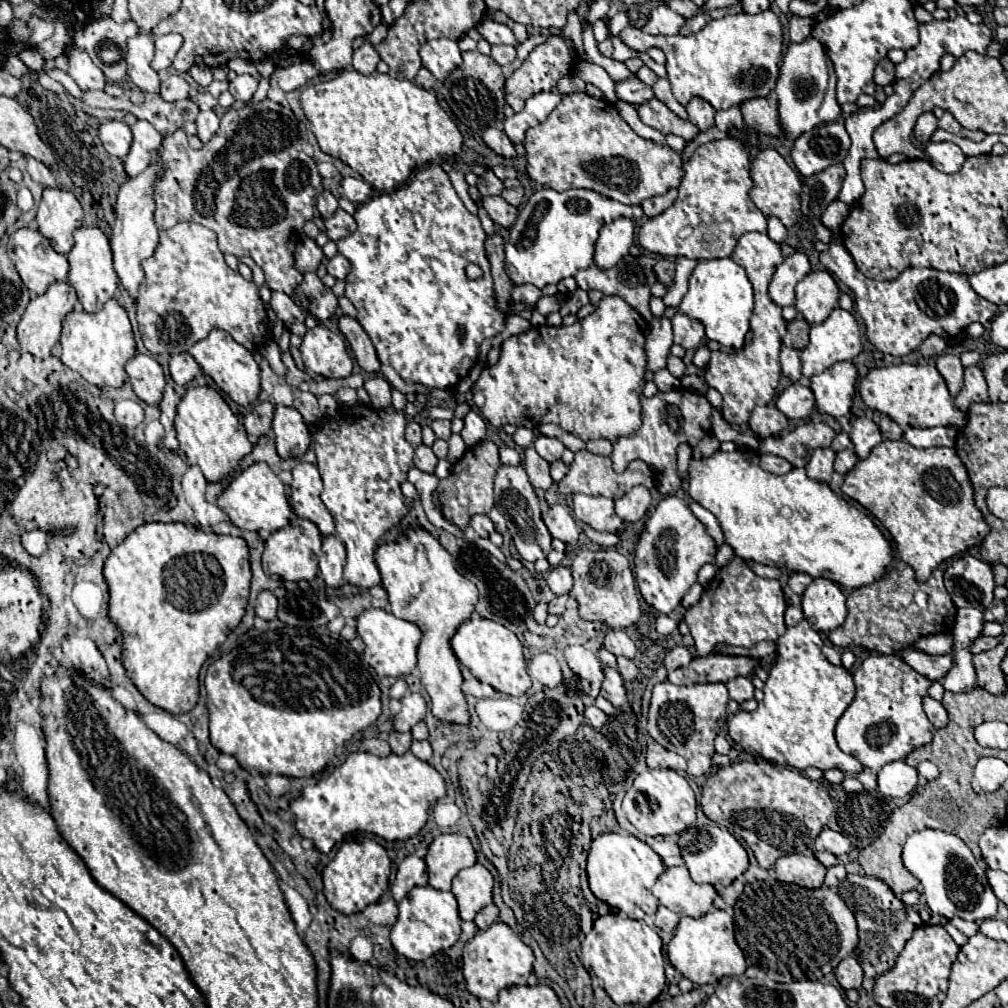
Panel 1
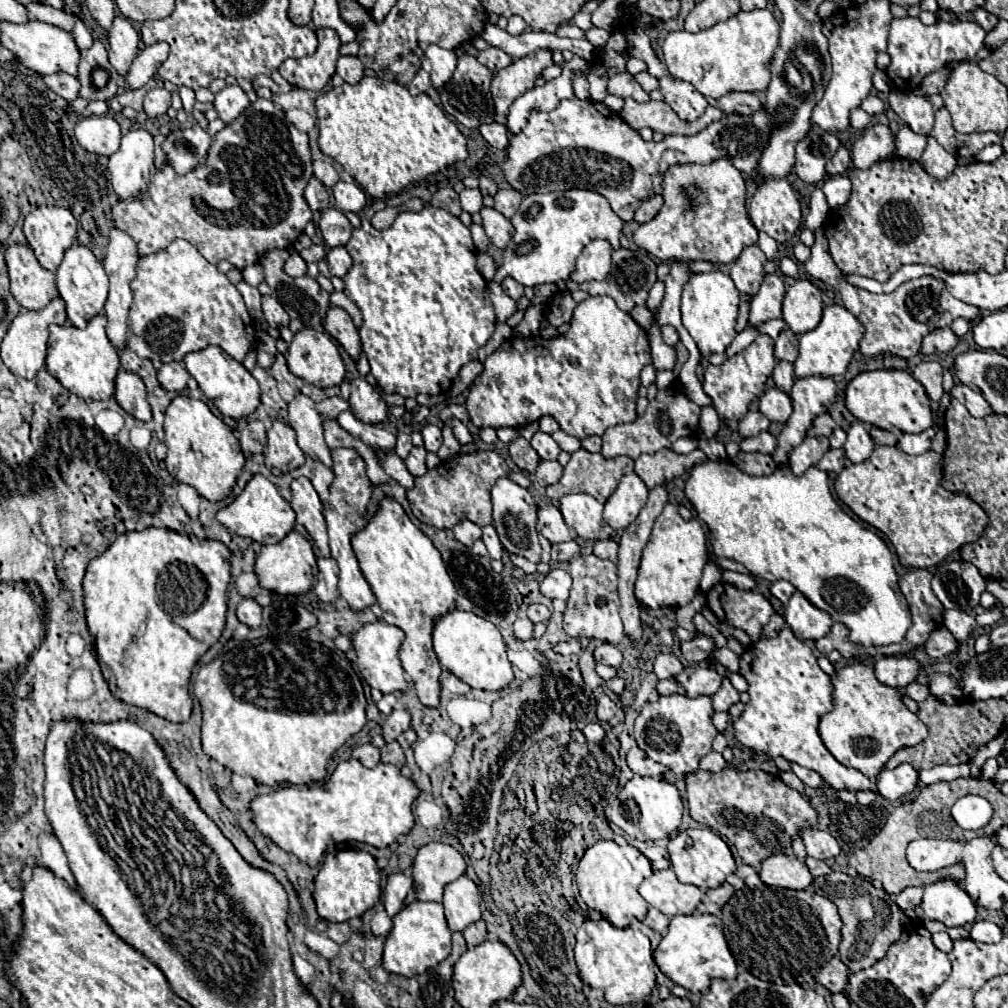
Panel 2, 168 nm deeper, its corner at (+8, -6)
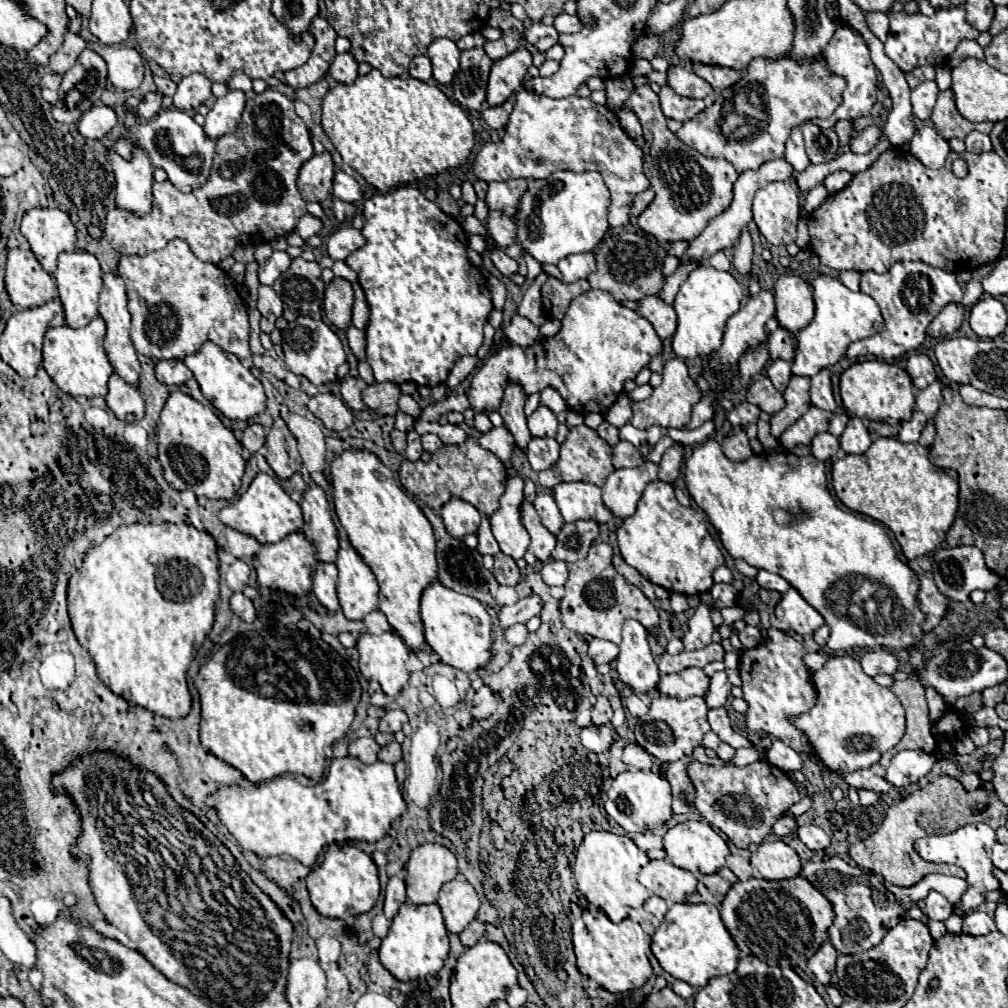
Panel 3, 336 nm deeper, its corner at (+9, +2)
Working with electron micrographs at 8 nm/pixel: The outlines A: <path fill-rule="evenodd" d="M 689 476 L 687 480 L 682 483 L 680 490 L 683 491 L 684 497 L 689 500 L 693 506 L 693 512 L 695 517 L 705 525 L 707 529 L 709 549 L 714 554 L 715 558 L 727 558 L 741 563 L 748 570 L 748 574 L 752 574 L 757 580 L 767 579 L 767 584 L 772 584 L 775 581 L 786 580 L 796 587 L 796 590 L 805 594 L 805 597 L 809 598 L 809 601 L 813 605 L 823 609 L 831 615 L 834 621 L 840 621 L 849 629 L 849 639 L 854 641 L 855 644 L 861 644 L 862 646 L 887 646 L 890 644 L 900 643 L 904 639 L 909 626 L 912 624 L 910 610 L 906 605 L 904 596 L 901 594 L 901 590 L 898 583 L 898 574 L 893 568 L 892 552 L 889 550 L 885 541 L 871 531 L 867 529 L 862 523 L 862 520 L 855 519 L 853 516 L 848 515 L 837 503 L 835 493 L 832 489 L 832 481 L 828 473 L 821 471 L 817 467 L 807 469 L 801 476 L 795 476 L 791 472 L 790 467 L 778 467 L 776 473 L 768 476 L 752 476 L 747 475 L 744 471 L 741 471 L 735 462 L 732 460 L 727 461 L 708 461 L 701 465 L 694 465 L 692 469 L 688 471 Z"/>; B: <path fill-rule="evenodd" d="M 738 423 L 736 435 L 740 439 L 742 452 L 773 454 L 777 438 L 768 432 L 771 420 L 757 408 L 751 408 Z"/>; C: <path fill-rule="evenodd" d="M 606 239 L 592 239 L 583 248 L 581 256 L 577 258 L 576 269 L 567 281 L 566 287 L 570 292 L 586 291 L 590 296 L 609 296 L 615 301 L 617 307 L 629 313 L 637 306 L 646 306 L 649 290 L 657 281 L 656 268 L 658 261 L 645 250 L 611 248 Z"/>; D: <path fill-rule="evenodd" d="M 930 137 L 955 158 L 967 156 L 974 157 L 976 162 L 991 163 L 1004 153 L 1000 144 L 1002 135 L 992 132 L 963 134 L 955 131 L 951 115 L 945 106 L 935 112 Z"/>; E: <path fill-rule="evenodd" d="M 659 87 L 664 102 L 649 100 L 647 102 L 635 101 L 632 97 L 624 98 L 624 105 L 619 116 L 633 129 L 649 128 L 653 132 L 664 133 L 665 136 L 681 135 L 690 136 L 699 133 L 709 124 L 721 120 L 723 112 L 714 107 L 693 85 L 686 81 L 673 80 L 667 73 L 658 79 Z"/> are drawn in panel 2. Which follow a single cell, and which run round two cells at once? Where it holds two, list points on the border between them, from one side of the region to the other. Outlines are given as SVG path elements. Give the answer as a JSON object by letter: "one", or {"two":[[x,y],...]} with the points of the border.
{"A":"one","B":{"two":[[767,431],[765,430],[755,436],[742,437],[740,439]]},"C":{"two":[[613,250],[611,268],[602,280],[569,280]]},"D":{"two":[[999,144],[994,142],[987,144],[973,156]]},"E":{"two":[[663,102],[681,119],[687,121],[697,118],[710,104]]}}

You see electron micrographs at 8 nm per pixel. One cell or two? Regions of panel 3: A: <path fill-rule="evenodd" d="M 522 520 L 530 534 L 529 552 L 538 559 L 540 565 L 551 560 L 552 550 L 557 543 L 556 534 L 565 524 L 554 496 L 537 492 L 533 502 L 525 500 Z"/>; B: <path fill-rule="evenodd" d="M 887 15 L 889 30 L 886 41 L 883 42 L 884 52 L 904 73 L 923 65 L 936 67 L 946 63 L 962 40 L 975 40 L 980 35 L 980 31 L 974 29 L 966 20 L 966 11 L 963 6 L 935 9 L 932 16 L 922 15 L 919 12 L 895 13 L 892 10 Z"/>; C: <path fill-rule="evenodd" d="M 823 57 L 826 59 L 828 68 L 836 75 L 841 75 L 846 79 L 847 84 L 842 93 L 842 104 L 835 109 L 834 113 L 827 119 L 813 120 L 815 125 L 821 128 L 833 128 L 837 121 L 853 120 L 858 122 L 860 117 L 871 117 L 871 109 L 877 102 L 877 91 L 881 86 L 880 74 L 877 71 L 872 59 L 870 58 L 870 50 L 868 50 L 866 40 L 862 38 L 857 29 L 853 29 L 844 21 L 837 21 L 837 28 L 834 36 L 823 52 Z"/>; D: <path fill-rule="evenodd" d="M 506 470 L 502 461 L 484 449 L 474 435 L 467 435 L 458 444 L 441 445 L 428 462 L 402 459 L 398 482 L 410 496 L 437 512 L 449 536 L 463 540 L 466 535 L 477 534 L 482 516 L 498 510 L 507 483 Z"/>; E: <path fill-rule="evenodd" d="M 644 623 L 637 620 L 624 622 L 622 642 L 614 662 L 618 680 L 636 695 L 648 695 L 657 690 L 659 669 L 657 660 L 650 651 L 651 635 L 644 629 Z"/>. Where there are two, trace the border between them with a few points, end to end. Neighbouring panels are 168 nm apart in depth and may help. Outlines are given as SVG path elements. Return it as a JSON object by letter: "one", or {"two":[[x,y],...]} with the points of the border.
{"A":{"two":[[531,502],[530,504],[539,520],[555,536]]},"B":"one","C":"one","D":{"two":[[437,512],[446,500],[451,496],[457,496],[467,500],[483,515]]},"E":"one"}

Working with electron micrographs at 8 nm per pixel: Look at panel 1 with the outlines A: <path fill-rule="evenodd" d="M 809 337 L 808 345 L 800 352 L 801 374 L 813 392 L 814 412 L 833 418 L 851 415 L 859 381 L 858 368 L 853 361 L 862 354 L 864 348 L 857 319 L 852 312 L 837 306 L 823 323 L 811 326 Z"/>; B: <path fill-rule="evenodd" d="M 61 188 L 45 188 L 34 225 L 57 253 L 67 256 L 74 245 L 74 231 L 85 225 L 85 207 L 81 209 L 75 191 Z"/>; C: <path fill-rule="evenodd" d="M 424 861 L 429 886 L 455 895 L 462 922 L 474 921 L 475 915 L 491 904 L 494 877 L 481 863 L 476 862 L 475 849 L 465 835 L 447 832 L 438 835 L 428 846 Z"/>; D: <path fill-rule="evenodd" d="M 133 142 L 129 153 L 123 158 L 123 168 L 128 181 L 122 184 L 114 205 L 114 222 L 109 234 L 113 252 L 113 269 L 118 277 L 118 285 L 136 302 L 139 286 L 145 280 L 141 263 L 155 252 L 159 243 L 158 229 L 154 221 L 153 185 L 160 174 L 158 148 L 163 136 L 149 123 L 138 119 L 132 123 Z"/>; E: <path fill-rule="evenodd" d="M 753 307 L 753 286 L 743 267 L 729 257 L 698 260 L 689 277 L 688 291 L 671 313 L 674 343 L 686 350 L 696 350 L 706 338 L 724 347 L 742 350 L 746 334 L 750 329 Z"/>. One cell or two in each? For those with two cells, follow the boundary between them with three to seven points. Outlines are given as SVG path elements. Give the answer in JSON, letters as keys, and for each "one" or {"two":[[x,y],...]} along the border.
{"A":{"two":[[852,362],[847,360],[834,362],[821,372],[805,379]]},"B":"one","C":{"two":[[476,862],[463,868],[451,880],[451,891]]},"D":{"two":[[156,156],[140,173],[128,178]]},"E":{"two":[[674,311],[682,312],[698,320],[702,324],[706,337]]}}

